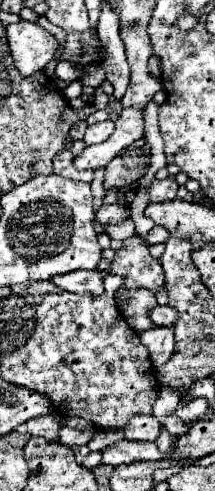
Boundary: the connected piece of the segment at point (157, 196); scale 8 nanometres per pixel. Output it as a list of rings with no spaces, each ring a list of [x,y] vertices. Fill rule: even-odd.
[[[165,178],[165,180],[155,180],[149,188],[151,192],[151,202],[167,202],[173,200],[177,194],[179,184],[175,182],[175,178]]]

